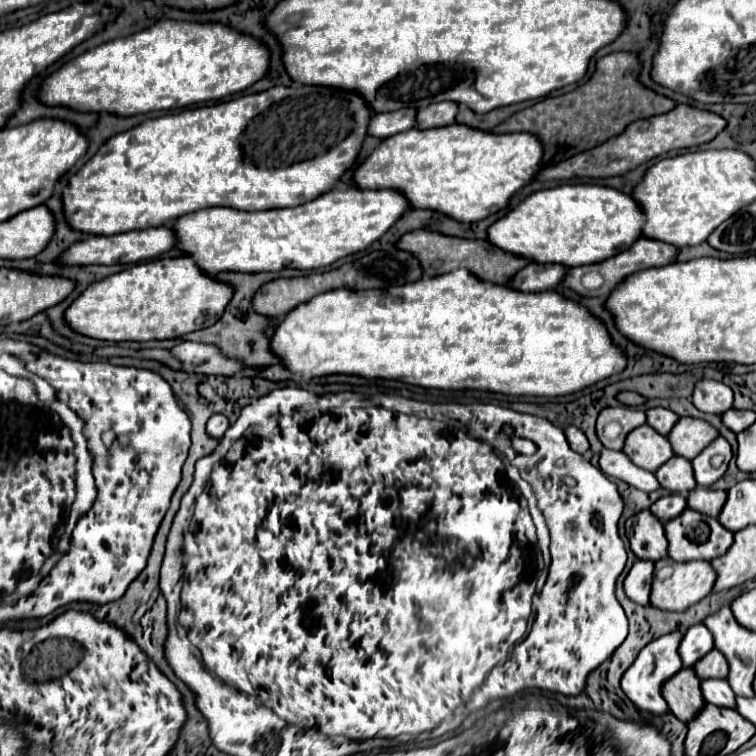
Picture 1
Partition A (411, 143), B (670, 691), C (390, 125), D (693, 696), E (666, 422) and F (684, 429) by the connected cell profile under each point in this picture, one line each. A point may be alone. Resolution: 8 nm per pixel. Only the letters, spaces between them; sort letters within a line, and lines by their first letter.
A
B D
C
E
F

